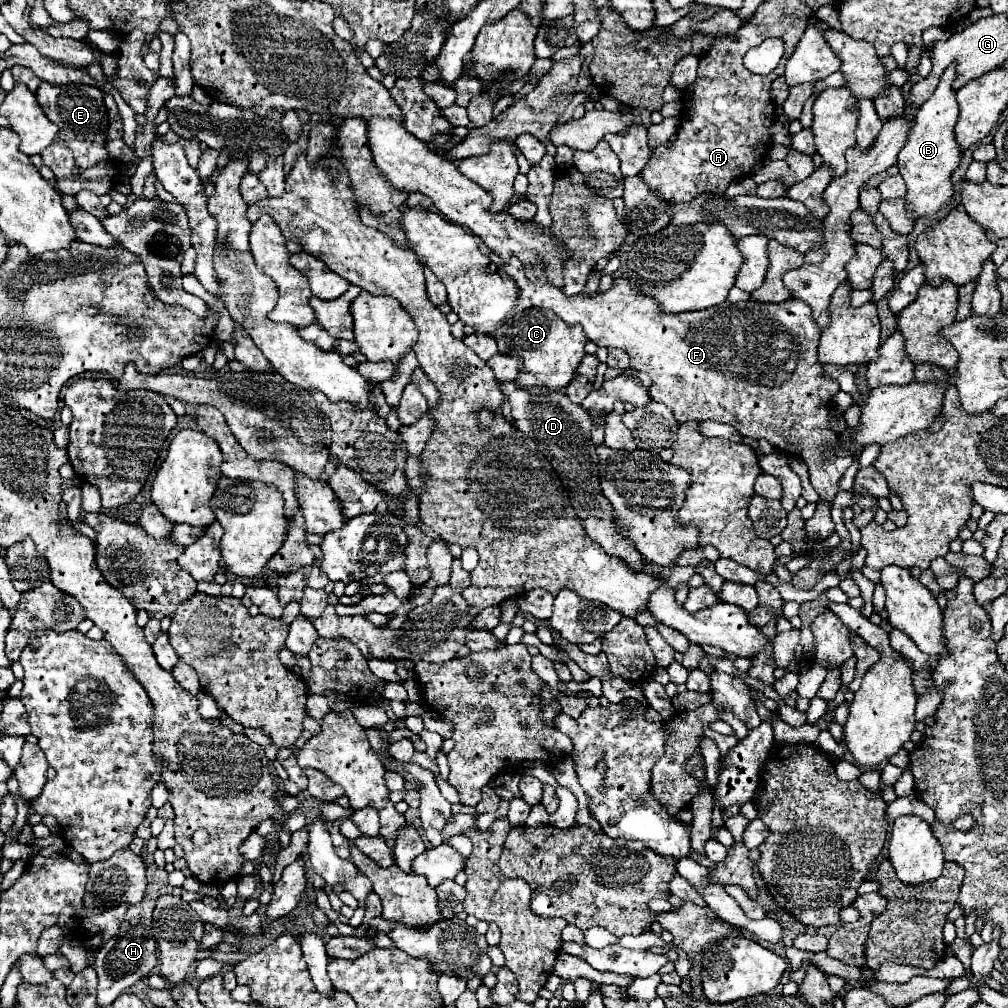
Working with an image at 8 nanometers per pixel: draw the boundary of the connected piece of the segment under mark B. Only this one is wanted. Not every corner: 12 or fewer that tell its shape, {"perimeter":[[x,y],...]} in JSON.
{"perimeter":[[956,64],[918,108],[898,154],[906,208],[936,214],[962,158]]}

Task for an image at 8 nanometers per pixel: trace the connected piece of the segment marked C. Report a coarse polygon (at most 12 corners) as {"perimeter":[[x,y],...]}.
{"perimeter":[[540,308],[496,330],[522,388],[560,390],[586,356],[582,328]]}

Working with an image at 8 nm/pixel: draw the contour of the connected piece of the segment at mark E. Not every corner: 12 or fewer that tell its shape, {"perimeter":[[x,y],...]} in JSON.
{"perimeter":[[86,84],[36,90],[60,126],[40,152],[62,194],[102,196],[112,178],[72,180],[72,168],[108,162],[108,112]]}

